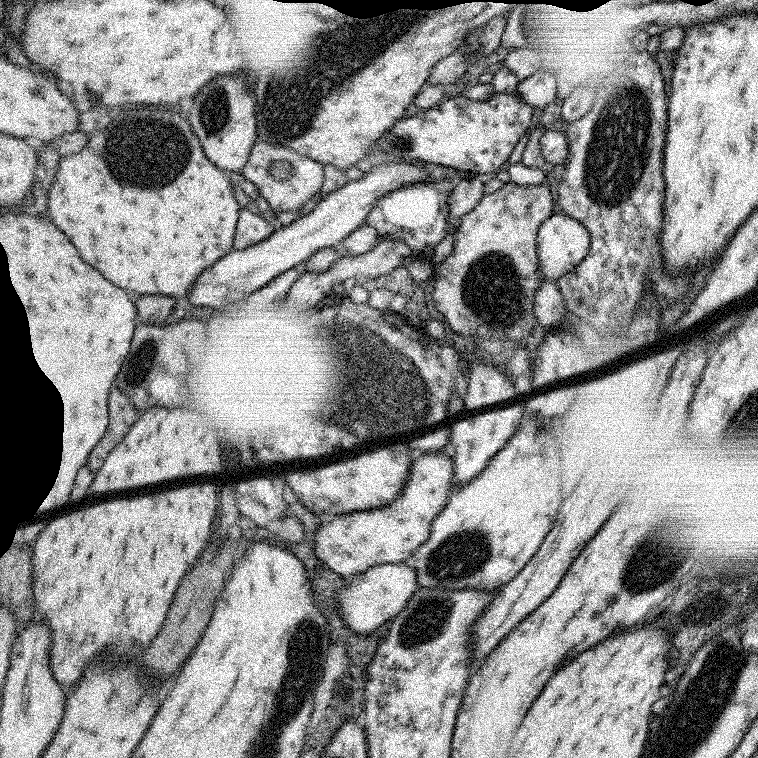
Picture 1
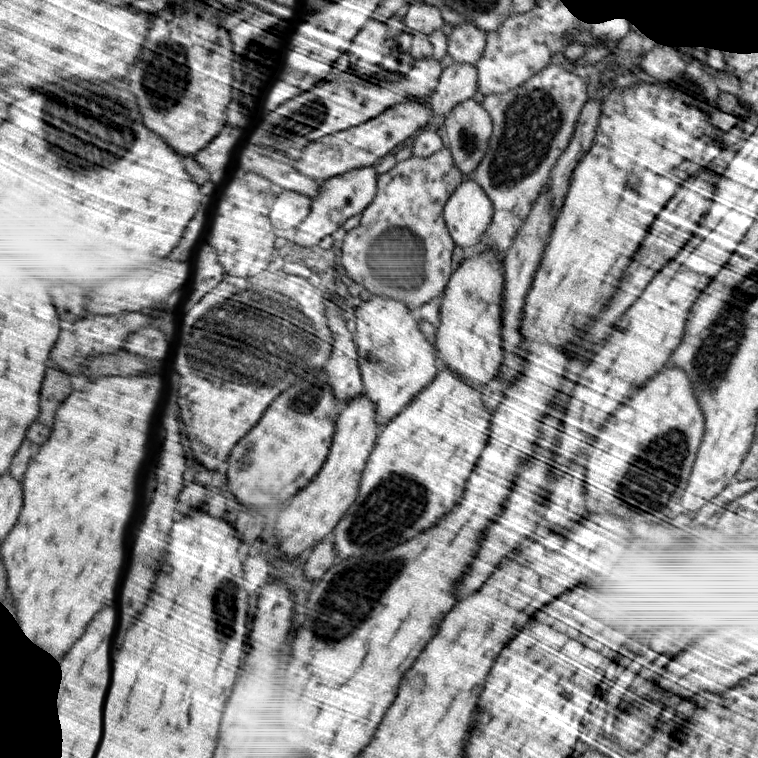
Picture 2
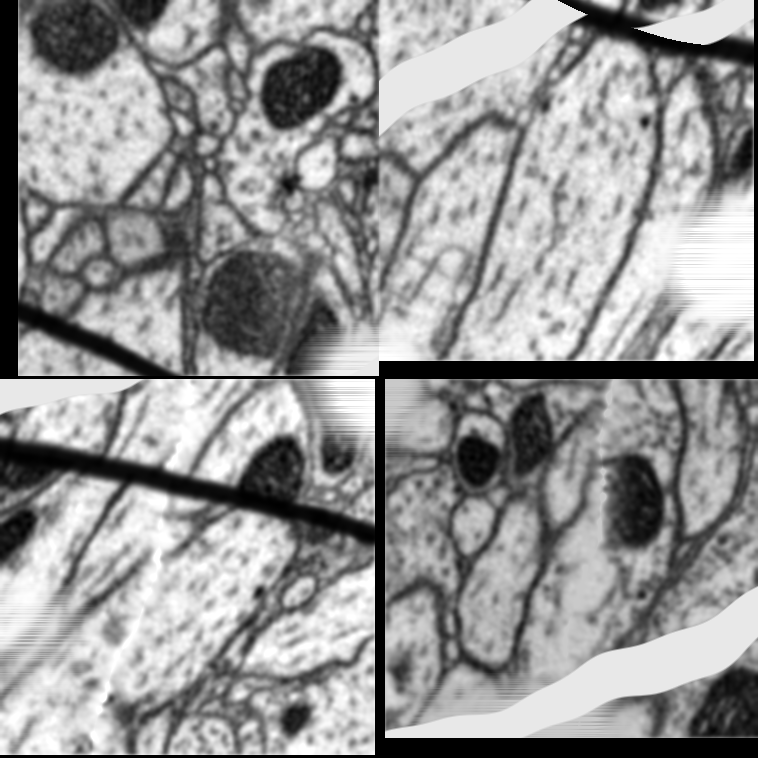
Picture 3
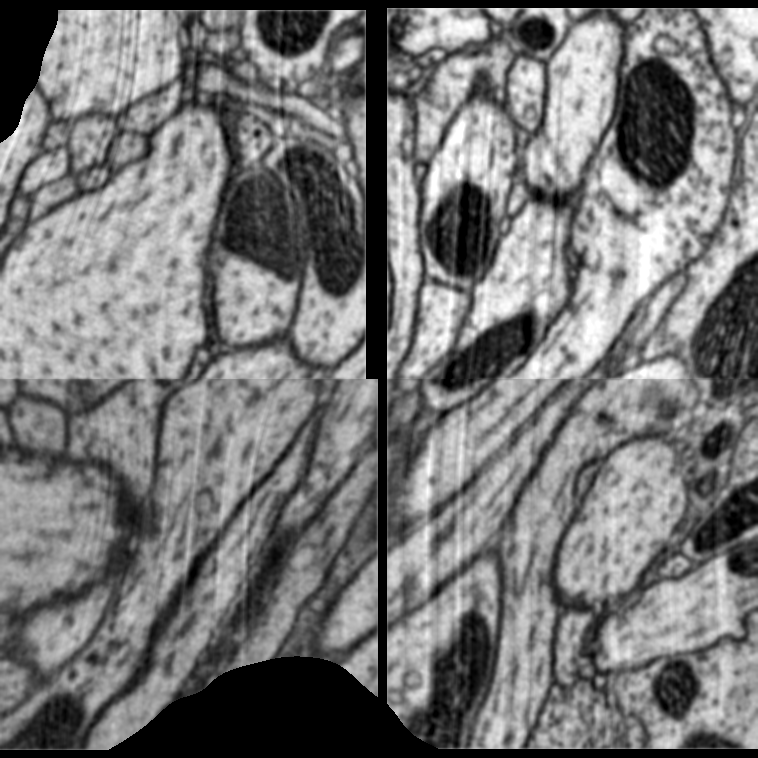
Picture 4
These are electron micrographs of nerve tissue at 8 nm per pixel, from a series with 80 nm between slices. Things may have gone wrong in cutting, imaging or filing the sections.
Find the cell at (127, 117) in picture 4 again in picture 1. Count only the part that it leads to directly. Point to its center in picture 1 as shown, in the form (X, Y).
(252, 230)

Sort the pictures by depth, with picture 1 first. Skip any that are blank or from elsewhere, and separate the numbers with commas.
1, 2, 3, 4

